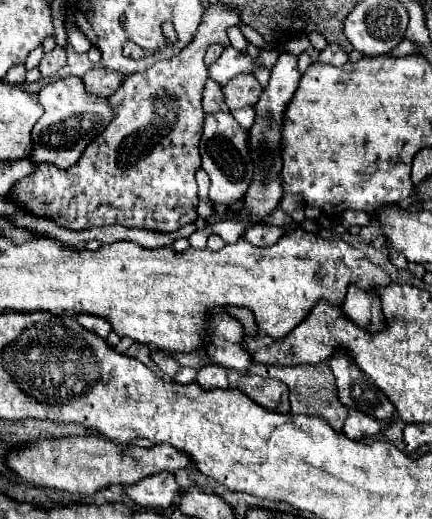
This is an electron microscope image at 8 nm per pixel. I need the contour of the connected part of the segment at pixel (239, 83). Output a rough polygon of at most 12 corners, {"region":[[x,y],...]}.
{"region":[[238,74],[224,86],[230,112],[254,106],[262,86],[254,74]]}

